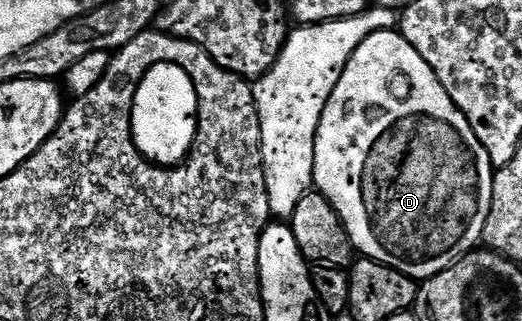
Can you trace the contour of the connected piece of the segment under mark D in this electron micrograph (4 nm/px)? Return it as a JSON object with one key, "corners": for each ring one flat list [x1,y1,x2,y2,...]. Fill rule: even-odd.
{"corners":[[396,29,371,33,364,42,350,55,346,67,342,71,342,79,338,79,338,87,334,87,334,95,326,103,322,111,322,119,318,123,318,135,314,143,314,175,315,188,332,204,334,211,342,219,348,237,352,240,352,248,367,260,377,261,386,267,394,267,413,279,427,279,448,269,460,257,473,252,481,244,486,227,486,219,490,215,490,207,494,200,492,178,494,170,490,163,490,155,486,155,486,147,478,143,470,123,458,111,458,107,450,99,446,87,434,75,430,63,410,47,403,33]]}

